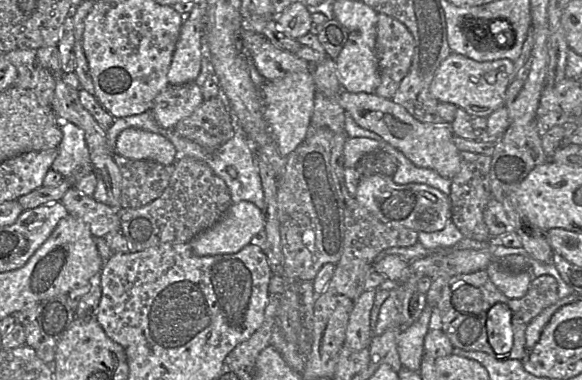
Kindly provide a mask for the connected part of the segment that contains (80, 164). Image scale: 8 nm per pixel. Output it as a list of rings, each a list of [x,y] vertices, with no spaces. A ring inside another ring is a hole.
[[[59,120],[59,126],[62,139],[51,169],[60,173],[63,179],[72,179],[75,185],[80,177],[93,171],[84,131],[69,121]]]

